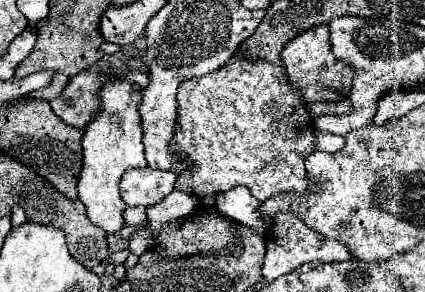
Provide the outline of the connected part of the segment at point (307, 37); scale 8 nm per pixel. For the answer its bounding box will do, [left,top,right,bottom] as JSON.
[282,25,354,103]

